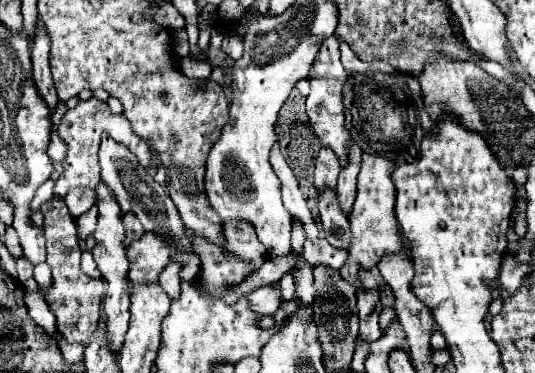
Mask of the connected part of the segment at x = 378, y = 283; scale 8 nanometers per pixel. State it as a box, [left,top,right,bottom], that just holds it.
[359,266,387,291]

